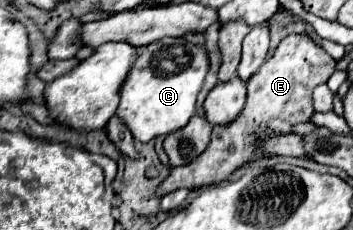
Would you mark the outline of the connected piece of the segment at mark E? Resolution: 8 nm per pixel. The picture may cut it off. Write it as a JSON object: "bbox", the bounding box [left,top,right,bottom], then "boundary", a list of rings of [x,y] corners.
{"bbox":[157,33,337,197],"boundary":[[[291,33],[287,35],[275,53],[265,59],[259,71],[247,81],[247,101],[243,111],[229,125],[215,125],[207,149],[191,163],[171,169],[169,177],[157,187],[157,197],[165,197],[177,189],[201,189],[207,185],[223,183],[241,169],[245,163],[255,161],[265,155],[257,139],[267,141],[275,135],[293,133],[297,123],[305,123],[315,115],[313,107],[313,89],[327,83],[333,75],[337,61],[313,41],[311,35]]]}

